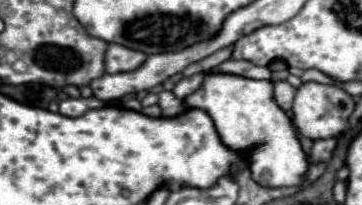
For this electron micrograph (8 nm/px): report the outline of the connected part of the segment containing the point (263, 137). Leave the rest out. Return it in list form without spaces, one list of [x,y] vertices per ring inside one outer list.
[[[205,73],[205,79],[193,95],[183,99],[183,109],[203,109],[215,121],[217,133],[223,143],[237,151],[251,151],[251,175],[259,185],[285,187],[301,185],[309,169],[305,151],[299,145],[297,133],[285,111],[281,111],[273,99],[271,81],[255,81],[229,73]]]

